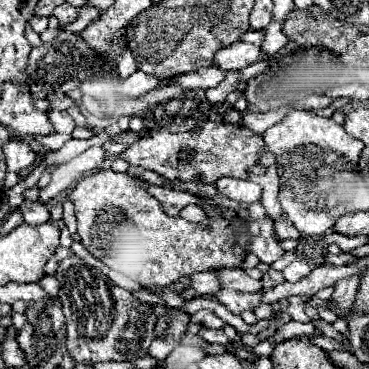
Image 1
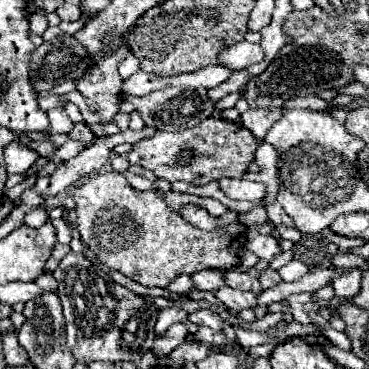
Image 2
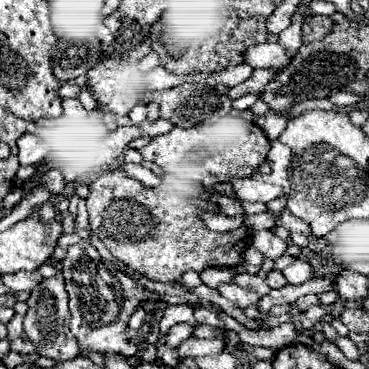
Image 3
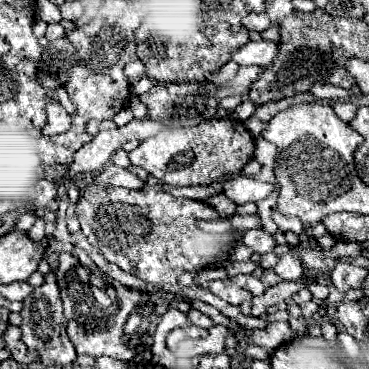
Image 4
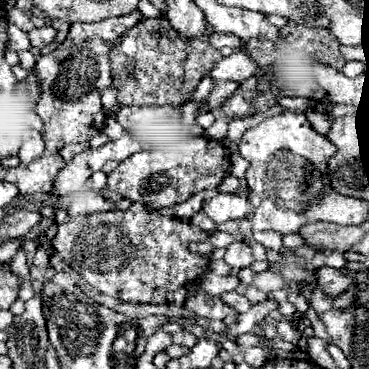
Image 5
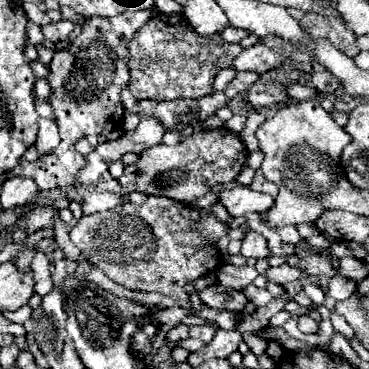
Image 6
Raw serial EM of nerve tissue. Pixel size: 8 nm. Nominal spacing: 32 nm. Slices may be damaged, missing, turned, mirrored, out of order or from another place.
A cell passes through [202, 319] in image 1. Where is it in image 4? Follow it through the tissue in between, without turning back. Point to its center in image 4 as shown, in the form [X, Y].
[198, 319]

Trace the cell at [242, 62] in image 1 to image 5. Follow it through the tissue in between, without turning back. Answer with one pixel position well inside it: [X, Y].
[240, 67]

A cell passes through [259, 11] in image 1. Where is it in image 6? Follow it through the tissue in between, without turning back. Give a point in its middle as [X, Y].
[230, 35]

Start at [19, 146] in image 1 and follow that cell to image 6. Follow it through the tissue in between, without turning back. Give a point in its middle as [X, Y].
[16, 191]

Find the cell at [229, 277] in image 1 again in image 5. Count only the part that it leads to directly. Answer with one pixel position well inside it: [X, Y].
[241, 304]

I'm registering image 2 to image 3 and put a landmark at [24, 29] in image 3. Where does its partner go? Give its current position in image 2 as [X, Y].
[5, 40]

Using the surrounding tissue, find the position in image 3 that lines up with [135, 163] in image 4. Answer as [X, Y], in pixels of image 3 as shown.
[148, 158]

